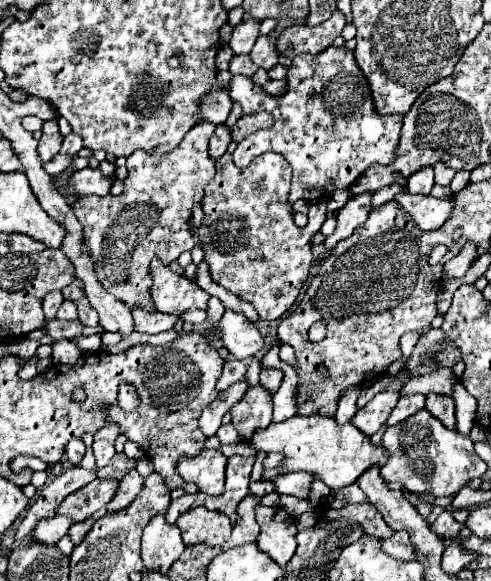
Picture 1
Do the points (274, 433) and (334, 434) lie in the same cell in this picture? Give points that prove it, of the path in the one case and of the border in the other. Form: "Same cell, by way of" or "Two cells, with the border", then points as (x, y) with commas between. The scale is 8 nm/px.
Same cell, by way of (304, 438)

